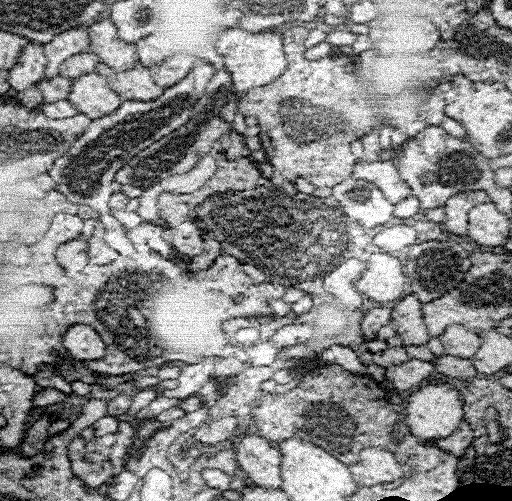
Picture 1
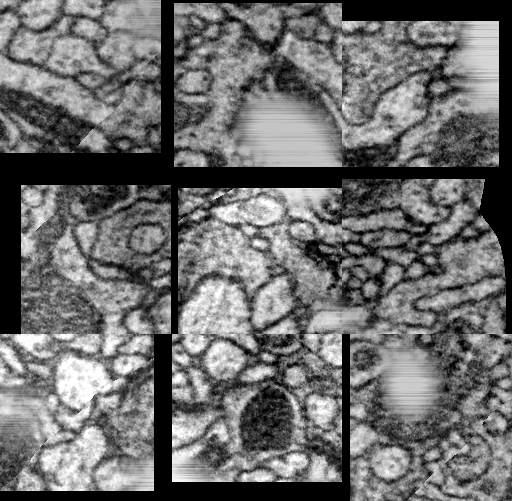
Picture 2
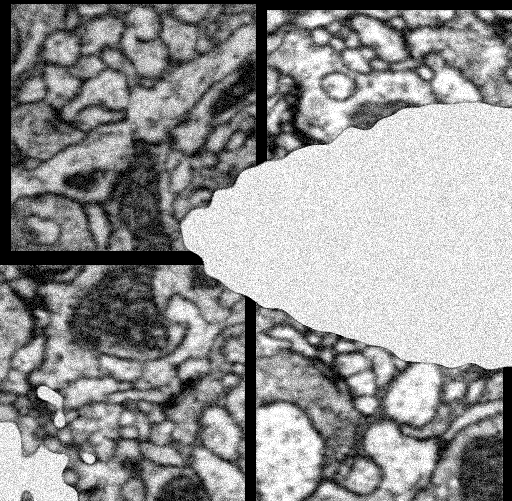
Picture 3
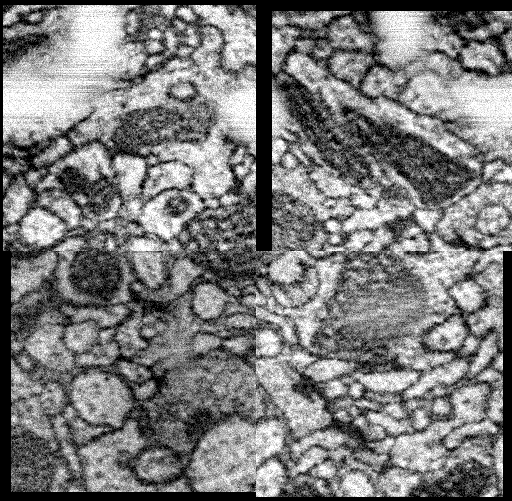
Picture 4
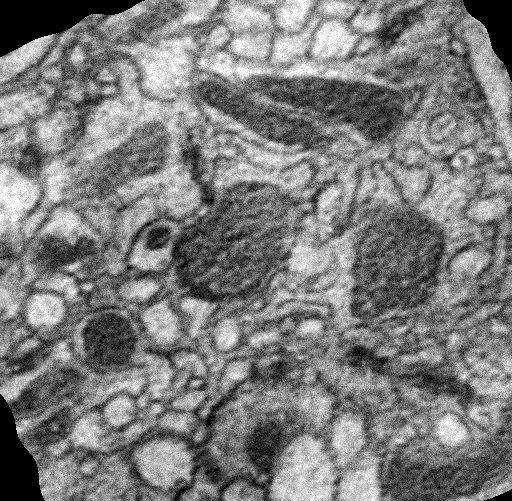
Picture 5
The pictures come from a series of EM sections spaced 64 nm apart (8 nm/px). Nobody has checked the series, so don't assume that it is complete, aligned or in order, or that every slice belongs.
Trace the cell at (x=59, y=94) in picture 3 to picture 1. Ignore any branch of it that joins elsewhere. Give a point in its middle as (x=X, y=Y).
(x=58, y=89)

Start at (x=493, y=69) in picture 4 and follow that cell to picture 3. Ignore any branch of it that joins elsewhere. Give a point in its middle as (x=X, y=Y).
(x=62, y=49)

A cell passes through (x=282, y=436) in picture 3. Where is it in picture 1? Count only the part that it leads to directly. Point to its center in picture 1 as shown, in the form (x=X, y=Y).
(x=320, y=487)

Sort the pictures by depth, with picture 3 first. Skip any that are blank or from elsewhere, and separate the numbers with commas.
3, 2, 4, 5, 1

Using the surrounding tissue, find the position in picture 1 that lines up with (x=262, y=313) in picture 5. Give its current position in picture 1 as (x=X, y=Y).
(x=286, y=306)

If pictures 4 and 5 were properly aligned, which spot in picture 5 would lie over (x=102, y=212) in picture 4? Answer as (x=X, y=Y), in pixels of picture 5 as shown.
(x=95, y=271)

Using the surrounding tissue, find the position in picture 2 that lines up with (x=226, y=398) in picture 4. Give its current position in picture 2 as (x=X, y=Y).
(x=212, y=271)

